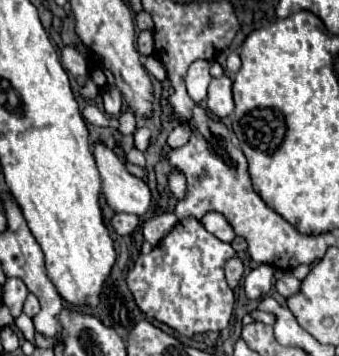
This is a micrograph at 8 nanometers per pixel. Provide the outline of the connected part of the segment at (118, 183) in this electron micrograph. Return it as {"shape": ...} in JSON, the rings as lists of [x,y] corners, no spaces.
{"shape":[[[97,144],[95,150],[97,168],[101,172],[103,180],[103,194],[109,202],[109,206],[115,212],[127,212],[143,216],[151,208],[151,190],[141,180],[131,176],[125,170],[125,164],[103,144]]]}

